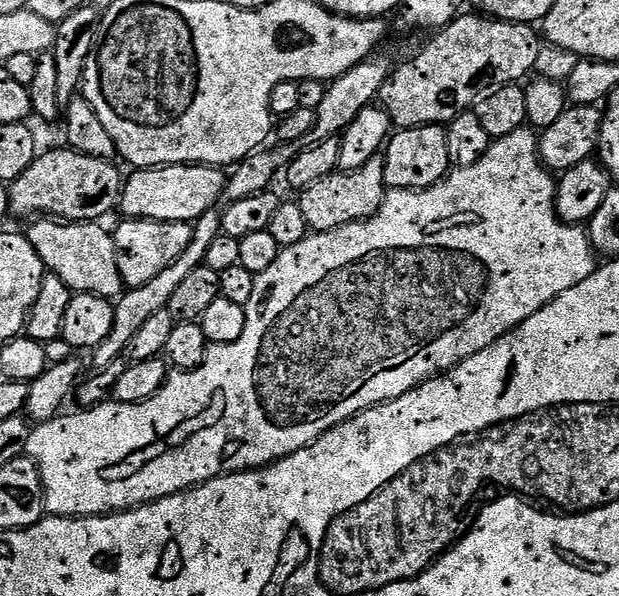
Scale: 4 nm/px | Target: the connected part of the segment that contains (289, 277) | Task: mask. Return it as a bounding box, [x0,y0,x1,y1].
[26,126,596,518]

